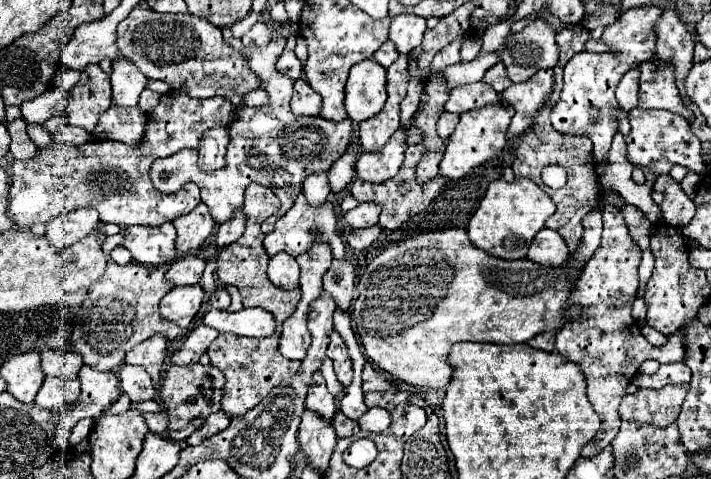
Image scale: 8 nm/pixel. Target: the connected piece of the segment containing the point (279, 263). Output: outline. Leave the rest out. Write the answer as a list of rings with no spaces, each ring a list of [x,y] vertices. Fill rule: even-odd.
[[[279,252],[269,260],[267,276],[279,288],[285,288],[285,290],[297,288],[299,286],[299,264],[287,252]]]

